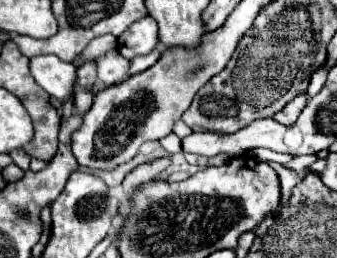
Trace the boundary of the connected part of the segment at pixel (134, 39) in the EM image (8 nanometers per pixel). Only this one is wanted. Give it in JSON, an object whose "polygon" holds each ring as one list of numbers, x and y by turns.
{"polygon":[[152,16,140,18,118,38,118,50,128,60,152,52,156,44,158,44,158,28]]}

